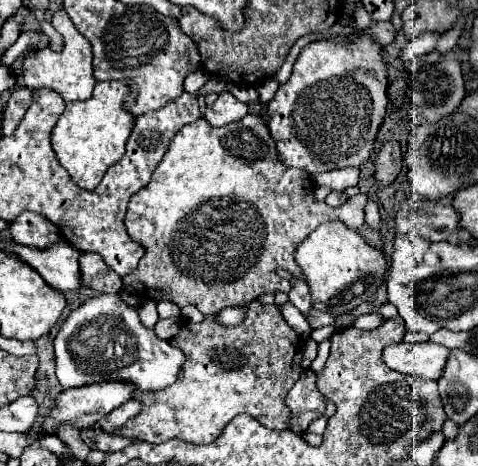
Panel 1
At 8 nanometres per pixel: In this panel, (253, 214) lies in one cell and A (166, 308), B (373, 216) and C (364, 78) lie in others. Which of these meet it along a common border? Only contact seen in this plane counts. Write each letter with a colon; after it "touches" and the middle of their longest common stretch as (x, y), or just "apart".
A: touches (171, 301)
B: touches (364, 209)
C: touches (277, 150)

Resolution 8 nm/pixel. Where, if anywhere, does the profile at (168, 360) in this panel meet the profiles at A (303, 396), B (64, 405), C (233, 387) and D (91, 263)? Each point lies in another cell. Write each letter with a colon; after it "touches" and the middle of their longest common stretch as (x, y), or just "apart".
A: apart
B: touches (101, 382)
C: touches (177, 372)
D: touches (108, 293)

